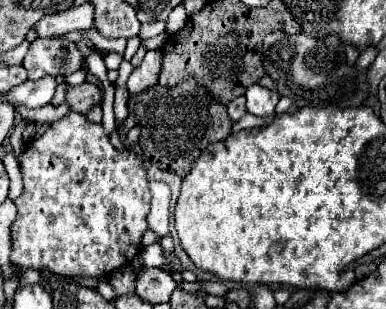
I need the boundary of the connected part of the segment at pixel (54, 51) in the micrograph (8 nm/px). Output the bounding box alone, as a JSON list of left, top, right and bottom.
[22,37,84,79]

